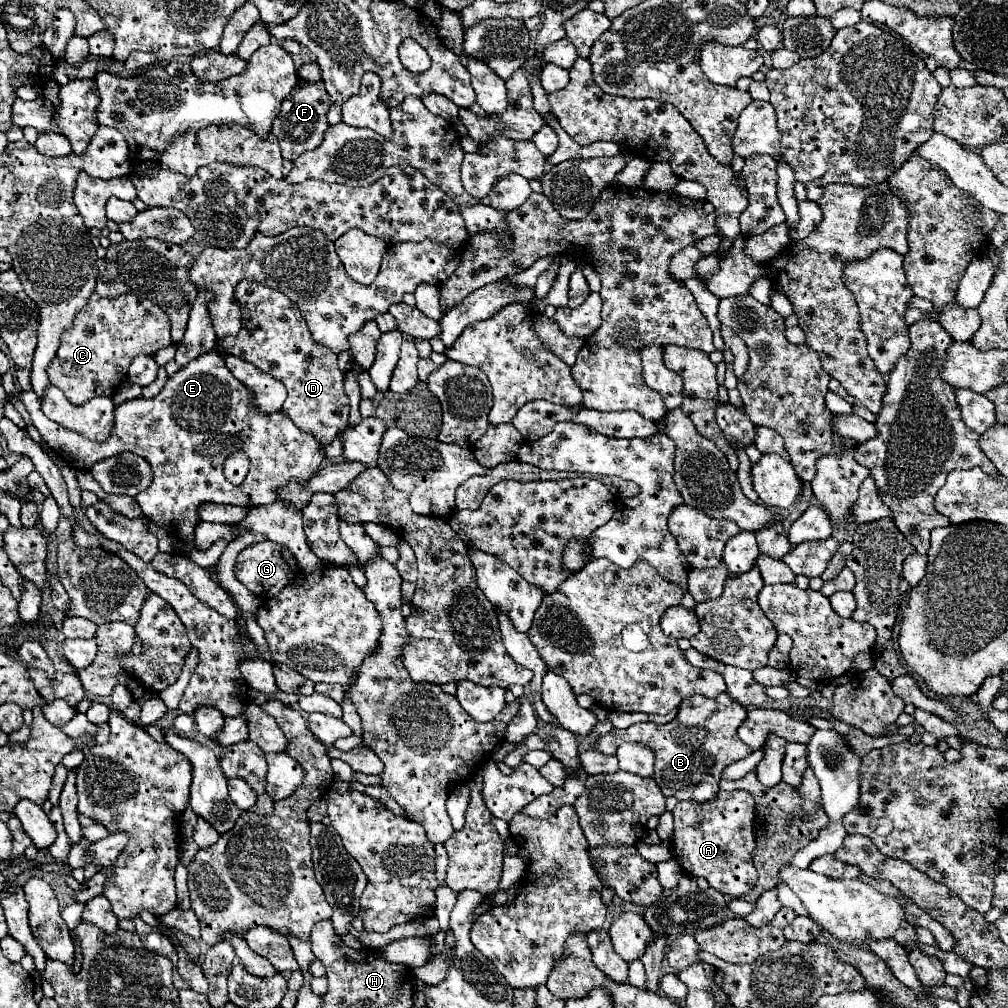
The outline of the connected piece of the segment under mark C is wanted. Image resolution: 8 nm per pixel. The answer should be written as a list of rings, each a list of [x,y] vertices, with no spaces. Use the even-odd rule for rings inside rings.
[[[93,294],[85,310],[81,308],[81,312],[77,312],[77,320],[73,322],[73,328],[69,328],[65,336],[61,336],[57,358],[49,366],[49,380],[65,394],[65,398],[71,404],[83,404],[95,396],[111,396],[127,380],[127,368],[135,356],[139,354],[153,356],[157,350],[167,348],[171,344],[173,340],[171,340],[169,316],[155,302],[147,298],[139,298],[135,294],[121,294],[119,298],[95,298]]]

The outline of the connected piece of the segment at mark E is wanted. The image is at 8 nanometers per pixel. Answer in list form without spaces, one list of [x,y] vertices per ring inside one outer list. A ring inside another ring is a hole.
[[[207,352],[205,356],[199,356],[197,360],[193,360],[193,364],[189,364],[189,368],[181,368],[179,372],[169,376],[167,384],[155,398],[149,398],[149,400],[135,398],[135,400],[119,404],[115,408],[113,436],[105,442],[85,440],[85,438],[77,436],[75,432],[69,432],[67,428],[61,428],[55,422],[51,422],[41,412],[41,408],[39,408],[41,402],[37,400],[37,394],[33,390],[19,392],[17,398],[29,410],[33,426],[47,440],[51,450],[75,470],[87,470],[95,462],[117,456],[125,450],[129,450],[137,456],[143,456],[153,468],[153,482],[147,490],[143,490],[139,494],[137,502],[145,516],[149,516],[151,520],[155,520],[157,524],[167,528],[167,532],[171,532],[173,536],[183,538],[183,540],[193,540],[193,530],[199,522],[197,508],[203,502],[233,504],[233,506],[247,506],[247,508],[271,504],[277,496],[275,490],[279,486],[287,484],[289,478],[297,478],[299,482],[309,480],[309,476],[313,476],[319,470],[321,462],[325,460],[325,448],[321,446],[321,442],[311,432],[299,430],[285,412],[279,410],[279,412],[267,414],[267,412],[259,412],[259,408],[253,408],[253,394],[249,392],[249,388],[245,388],[245,384],[241,384],[229,372],[229,368],[225,366],[225,360],[221,358],[219,352]],[[239,450],[243,454],[247,454],[251,464],[249,464],[247,478],[239,486],[235,486],[225,478],[223,464],[233,452],[239,452]]]

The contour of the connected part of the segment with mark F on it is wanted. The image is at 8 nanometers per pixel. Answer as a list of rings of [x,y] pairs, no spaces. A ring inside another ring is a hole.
[[[323,82],[317,84],[297,84],[291,94],[283,100],[281,112],[273,122],[273,134],[279,140],[281,152],[285,160],[295,160],[307,150],[315,150],[323,142],[323,132],[329,128],[327,112],[329,112],[329,96]]]

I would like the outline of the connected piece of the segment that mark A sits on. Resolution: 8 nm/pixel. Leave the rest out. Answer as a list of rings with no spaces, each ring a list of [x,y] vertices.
[[[719,790],[709,802],[679,802],[673,810],[673,854],[685,872],[701,876],[721,894],[743,896],[757,882],[753,866],[755,850],[755,800],[747,790]]]

